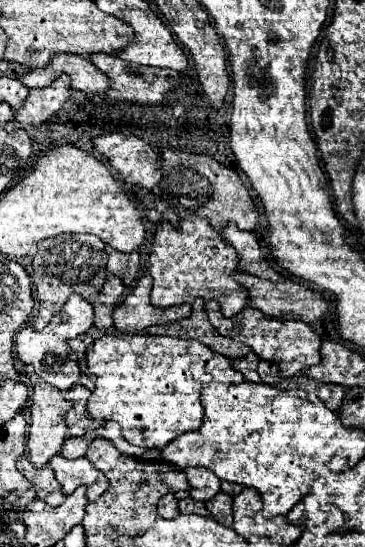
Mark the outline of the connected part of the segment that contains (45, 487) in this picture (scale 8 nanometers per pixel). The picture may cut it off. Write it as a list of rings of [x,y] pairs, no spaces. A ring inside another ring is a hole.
[[[21,459],[21,461],[17,461],[17,467],[23,473],[23,477],[35,485],[37,499],[45,501],[51,507],[57,507],[57,505],[61,505],[65,501],[65,495],[61,493],[61,487],[55,481],[55,475],[49,469],[49,465],[41,467],[41,469],[35,469],[25,459]]]

